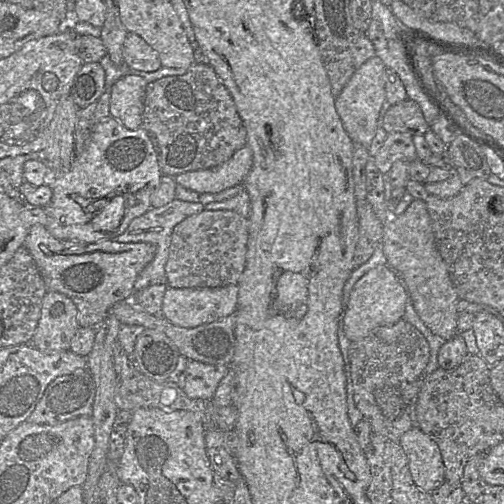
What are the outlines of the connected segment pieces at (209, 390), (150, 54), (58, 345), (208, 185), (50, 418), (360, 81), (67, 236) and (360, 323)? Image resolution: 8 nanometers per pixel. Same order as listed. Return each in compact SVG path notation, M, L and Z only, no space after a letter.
M189 360L182 390L191 399L209 401L228 368Z
M128 33L126 36L123 62L133 70L144 72L154 72L162 67L157 51L135 33Z
M46 291L37 327L28 344L42 352L69 351L78 328L77 308L72 300L61 293Z
M248 146L237 150L227 161L207 170L185 172L175 182L197 193L219 193L227 188L242 185L252 166L252 152Z
M88 370L57 377L45 389L27 422L57 425L81 416L90 416L95 384Z
M374 56L355 71L341 93L335 98L335 108L345 131L354 143L359 143L366 149L369 149L387 107L385 94L386 71L383 61Z
M110 116L96 125L68 171L51 173L50 170L50 179L46 185L50 186L53 195L50 203L43 208L47 216L45 227L59 240L93 244L115 239L127 229L133 219L151 209L151 196L159 186L162 176L157 153L145 129L141 127L129 130Z
M377 266L365 273L354 285L342 316L341 325L345 336L352 342L366 337L372 330L390 326L404 315L407 289L390 266Z

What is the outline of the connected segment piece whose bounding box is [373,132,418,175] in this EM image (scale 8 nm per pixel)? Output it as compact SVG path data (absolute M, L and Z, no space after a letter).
M400 132L388 133L382 147L373 157L374 163L382 174L386 174L398 160L411 162L418 159L413 136Z

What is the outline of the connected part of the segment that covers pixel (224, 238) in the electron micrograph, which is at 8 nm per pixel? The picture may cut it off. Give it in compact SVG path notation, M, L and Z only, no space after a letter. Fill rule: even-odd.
M217 210L187 217L172 232L165 265L167 286L172 288L215 288L237 284L245 268L248 220L233 211Z

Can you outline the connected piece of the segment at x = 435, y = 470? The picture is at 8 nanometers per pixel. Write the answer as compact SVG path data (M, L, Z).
M417 425L404 432L398 442L405 452L409 473L418 489L431 493L444 482L439 447Z

